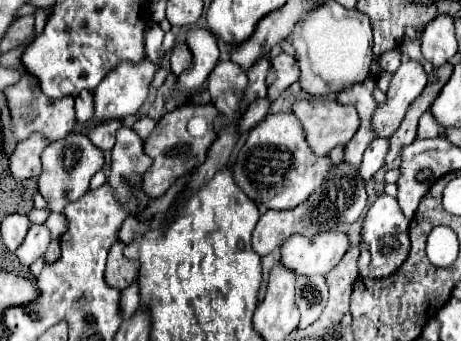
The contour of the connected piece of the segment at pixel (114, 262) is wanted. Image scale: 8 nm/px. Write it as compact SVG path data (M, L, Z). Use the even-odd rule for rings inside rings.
M123 242L113 244L113 248L109 250L109 260L107 260L107 270L105 270L107 284L119 290L127 288L139 274L139 262L127 260L123 250L125 250Z

